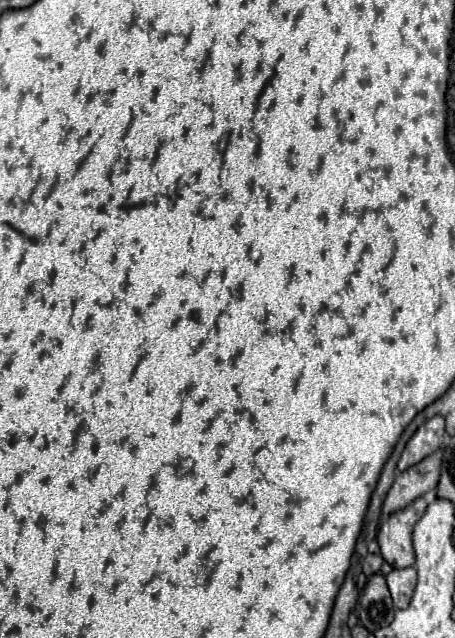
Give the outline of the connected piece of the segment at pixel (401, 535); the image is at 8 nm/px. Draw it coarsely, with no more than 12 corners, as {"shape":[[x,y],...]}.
{"shape":[[417,499],[379,527],[381,555],[393,569],[415,563],[411,535],[427,503]]}

